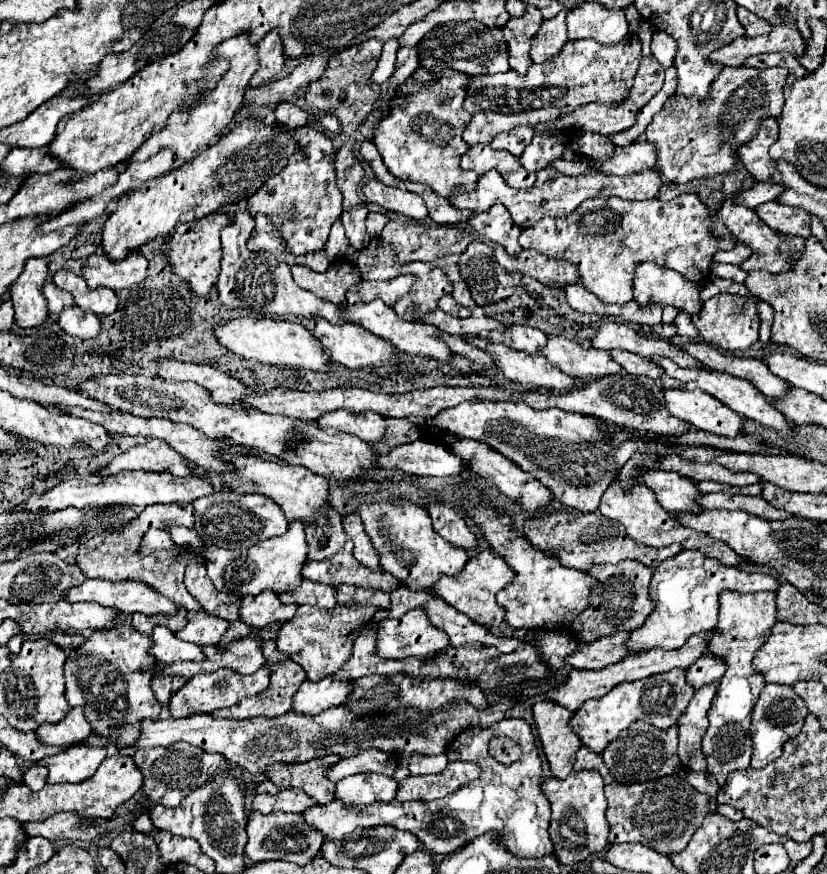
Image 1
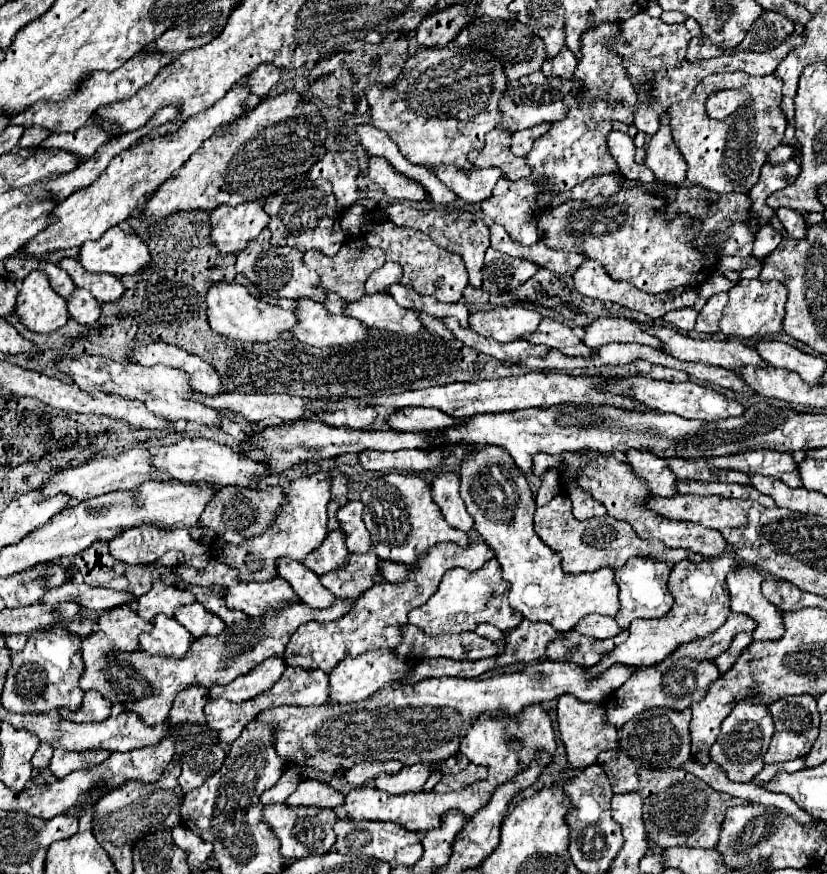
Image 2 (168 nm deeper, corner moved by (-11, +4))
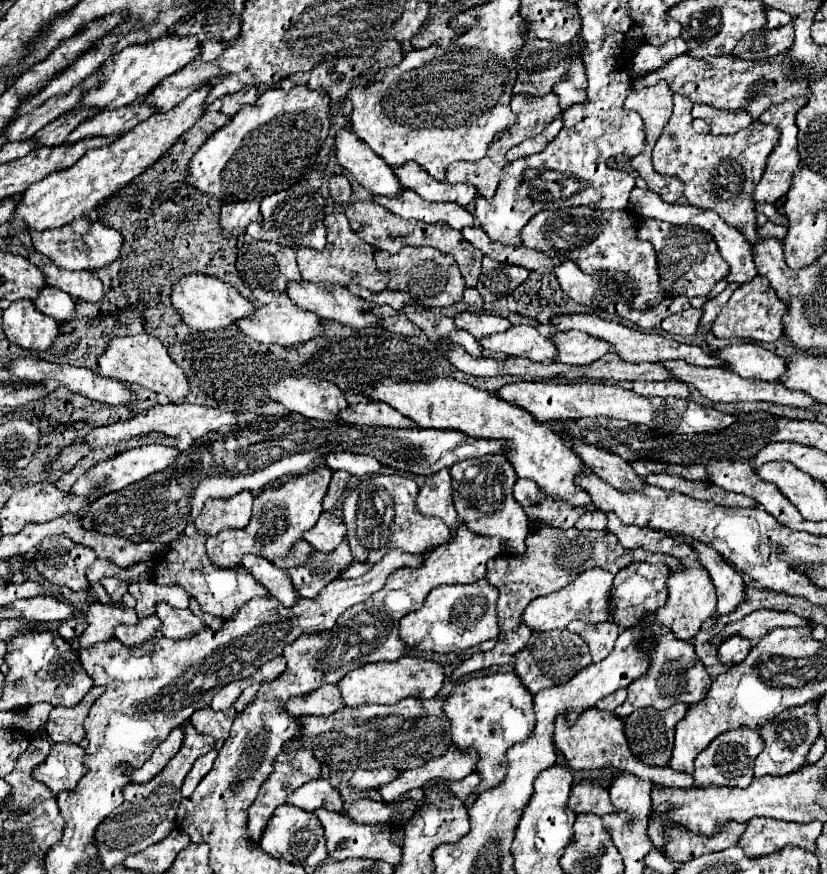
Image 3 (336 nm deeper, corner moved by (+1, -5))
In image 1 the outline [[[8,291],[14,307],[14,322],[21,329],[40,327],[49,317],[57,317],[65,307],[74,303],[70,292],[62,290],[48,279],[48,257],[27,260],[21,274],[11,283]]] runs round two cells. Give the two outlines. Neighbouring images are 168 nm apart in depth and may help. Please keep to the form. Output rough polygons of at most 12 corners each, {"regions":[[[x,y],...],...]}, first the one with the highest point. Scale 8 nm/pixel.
{"regions":[[[48,257],[30,258],[11,283],[14,322],[21,329],[51,317],[42,286]],[[45,281],[42,294],[51,317],[74,303],[70,292]]]}

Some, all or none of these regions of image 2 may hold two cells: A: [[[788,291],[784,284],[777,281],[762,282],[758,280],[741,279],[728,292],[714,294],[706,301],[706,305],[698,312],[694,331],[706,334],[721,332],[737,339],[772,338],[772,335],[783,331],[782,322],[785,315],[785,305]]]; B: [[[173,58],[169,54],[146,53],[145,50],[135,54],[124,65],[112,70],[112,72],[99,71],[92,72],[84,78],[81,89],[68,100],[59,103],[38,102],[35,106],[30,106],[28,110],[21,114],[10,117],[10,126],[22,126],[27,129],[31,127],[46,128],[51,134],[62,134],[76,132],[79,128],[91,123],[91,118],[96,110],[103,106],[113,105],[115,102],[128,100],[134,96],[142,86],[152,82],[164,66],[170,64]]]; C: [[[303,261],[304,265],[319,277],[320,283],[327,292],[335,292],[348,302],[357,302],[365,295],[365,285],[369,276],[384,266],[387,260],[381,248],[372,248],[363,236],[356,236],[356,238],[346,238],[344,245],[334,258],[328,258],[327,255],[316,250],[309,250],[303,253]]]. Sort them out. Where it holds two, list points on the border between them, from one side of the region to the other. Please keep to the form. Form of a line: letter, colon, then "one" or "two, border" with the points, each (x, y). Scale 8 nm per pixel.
A: two, border (727, 292), (728, 299), (722, 308), (721, 316), (718, 320), (717, 327), (719, 330)
B: one
C: one

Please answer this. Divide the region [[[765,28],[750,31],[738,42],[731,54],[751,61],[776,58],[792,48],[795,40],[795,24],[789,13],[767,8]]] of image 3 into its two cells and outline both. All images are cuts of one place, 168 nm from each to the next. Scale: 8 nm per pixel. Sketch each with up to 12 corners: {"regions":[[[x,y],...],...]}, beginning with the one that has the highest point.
{"regions":[[[770,8],[765,11],[767,29],[793,22],[789,13]],[[795,24],[750,31],[731,54],[751,61],[792,48]]]}

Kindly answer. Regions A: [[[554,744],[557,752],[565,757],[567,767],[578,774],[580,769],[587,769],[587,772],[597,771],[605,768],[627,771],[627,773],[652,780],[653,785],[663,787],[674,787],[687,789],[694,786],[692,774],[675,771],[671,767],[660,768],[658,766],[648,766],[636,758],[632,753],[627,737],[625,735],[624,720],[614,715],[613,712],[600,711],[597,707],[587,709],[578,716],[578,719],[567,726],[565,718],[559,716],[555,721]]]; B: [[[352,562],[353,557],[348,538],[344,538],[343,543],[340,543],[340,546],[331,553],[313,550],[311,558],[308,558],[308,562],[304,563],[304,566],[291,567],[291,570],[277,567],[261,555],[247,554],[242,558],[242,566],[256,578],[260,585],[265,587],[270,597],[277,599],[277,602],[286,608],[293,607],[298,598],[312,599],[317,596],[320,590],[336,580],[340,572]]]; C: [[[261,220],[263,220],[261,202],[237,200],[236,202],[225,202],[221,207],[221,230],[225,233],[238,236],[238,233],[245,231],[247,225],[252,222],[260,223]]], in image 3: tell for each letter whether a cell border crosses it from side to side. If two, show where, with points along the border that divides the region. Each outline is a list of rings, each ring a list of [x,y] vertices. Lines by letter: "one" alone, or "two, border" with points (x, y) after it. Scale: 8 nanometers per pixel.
A: one
B: two, border (287, 570), (287, 576), (295, 588), (298, 597)
C: one

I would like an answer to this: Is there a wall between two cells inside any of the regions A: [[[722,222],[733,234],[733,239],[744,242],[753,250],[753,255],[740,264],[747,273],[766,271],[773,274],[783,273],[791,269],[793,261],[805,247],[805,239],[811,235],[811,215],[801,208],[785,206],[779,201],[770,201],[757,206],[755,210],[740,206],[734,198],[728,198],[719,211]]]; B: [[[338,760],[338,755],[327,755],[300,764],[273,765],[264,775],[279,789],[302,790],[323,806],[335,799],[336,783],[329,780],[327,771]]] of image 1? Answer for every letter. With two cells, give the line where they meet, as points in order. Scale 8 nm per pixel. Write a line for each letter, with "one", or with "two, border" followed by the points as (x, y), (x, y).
A: two, border (754, 210), (778, 235), (801, 236), (804, 239)
B: one

